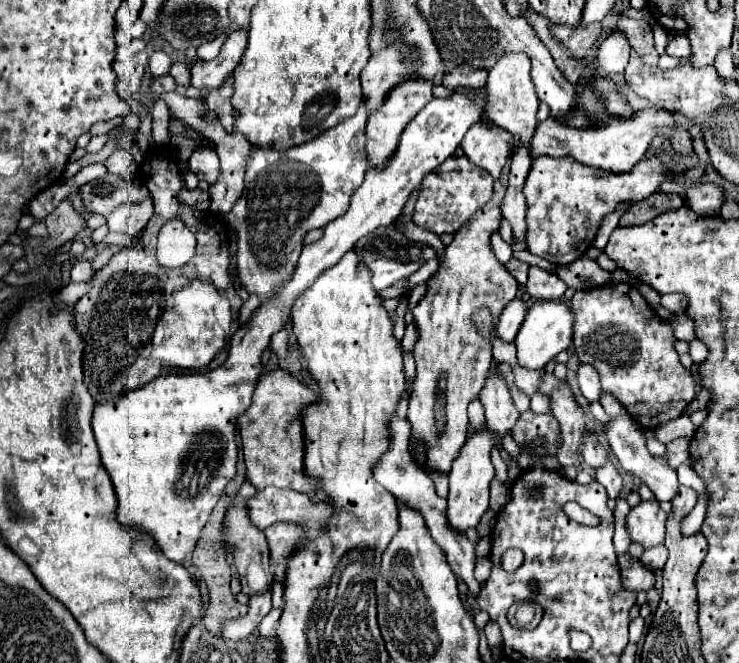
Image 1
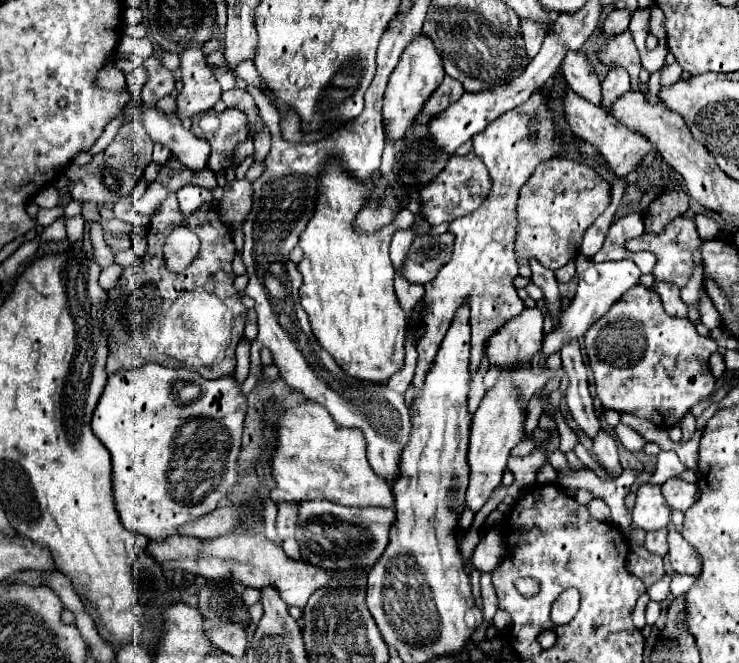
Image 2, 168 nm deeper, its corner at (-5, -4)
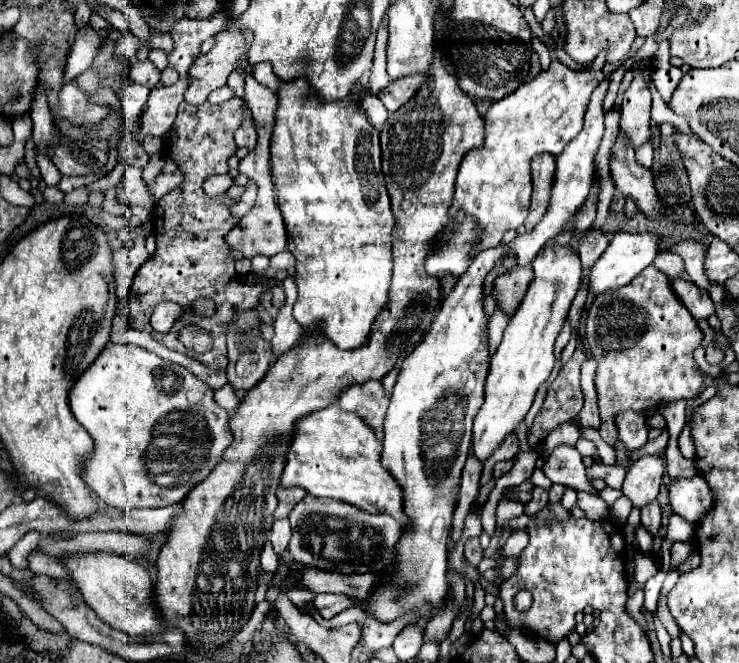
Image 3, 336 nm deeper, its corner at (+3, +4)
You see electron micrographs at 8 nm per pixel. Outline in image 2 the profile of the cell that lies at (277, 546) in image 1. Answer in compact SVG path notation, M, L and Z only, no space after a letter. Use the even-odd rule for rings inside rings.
M283 502L279 504L279 514L277 514L277 532L281 538L287 538L295 532L297 524L297 510L293 502Z

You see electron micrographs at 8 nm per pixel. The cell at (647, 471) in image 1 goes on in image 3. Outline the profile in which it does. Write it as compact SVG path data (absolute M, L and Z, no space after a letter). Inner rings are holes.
M697 474L691 480L671 482L669 500L675 514L679 514L691 524L699 524L699 520L703 520L703 516L711 510L713 494L709 490L707 480Z

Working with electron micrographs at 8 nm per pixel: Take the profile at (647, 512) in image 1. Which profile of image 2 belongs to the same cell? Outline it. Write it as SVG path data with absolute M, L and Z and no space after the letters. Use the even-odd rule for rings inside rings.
M641 484L633 508L633 524L647 532L655 532L667 528L669 516L671 516L671 506L661 496L661 488L651 484Z

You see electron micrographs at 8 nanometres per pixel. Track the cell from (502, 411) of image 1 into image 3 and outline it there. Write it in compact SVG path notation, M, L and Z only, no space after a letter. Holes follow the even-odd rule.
M527 264L527 266L513 266L495 280L493 294L499 298L503 312L515 314L519 302L523 300L529 288L531 278L533 278L533 268L531 264Z

